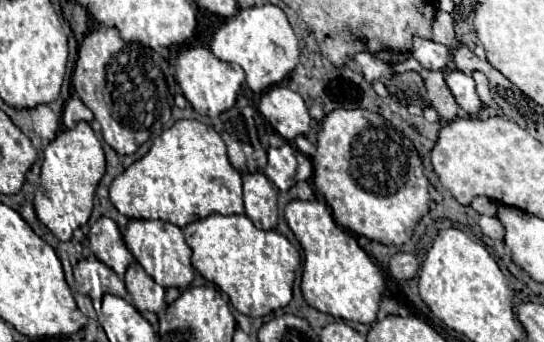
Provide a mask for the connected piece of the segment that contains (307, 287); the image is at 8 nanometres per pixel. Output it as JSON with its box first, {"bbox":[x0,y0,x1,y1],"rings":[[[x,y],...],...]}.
{"bbox":[285,199,385,323],"rings":[[[295,199],[285,207],[285,219],[303,247],[303,299],[321,313],[345,321],[373,323],[384,293],[385,275],[359,247],[355,235],[337,225],[329,207],[321,201]]]}

